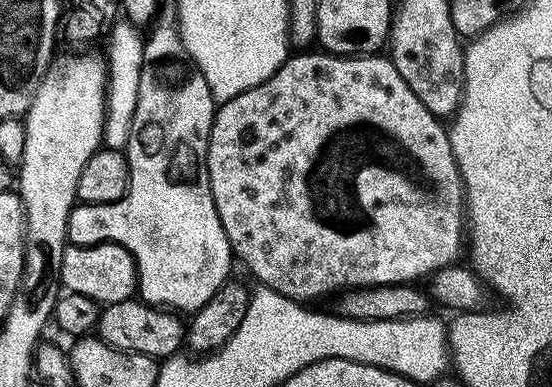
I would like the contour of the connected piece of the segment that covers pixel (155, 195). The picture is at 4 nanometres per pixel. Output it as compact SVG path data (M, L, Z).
M178 26L159 27L151 36L143 39L143 68L139 71L139 80L137 81L137 101L133 109L133 117L129 125L127 134L127 145L125 154L128 163L128 173L130 179L127 185L127 191L115 203L84 203L72 207L67 222L67 242L77 247L94 247L97 243L116 243L121 245L135 259L135 273L137 276L137 295L142 302L150 303L152 307L168 309L167 307L176 307L179 311L194 313L217 293L217 289L228 282L233 264L233 252L231 242L221 225L221 217L217 217L217 205L213 201L211 192L211 182L207 172L207 150L209 149L209 133L213 129L213 117L217 104L205 77L199 72L199 67L192 61L187 47L183 44L183 38L179 35Z

